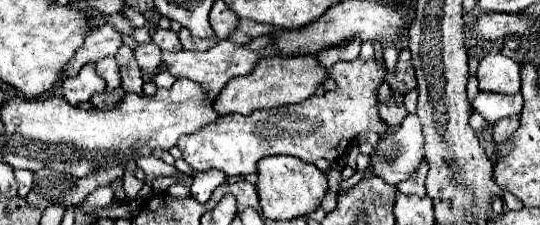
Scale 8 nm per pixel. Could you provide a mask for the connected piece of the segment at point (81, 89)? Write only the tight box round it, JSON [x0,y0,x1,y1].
[61,63,105,105]

